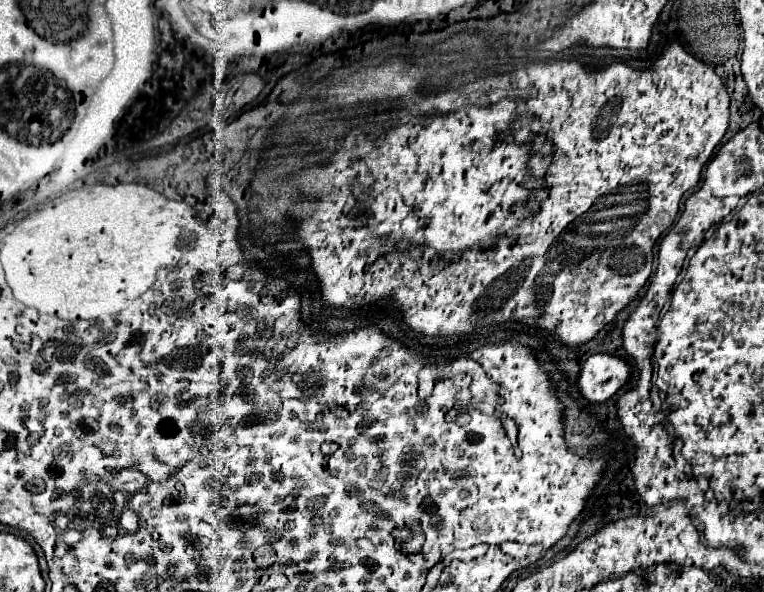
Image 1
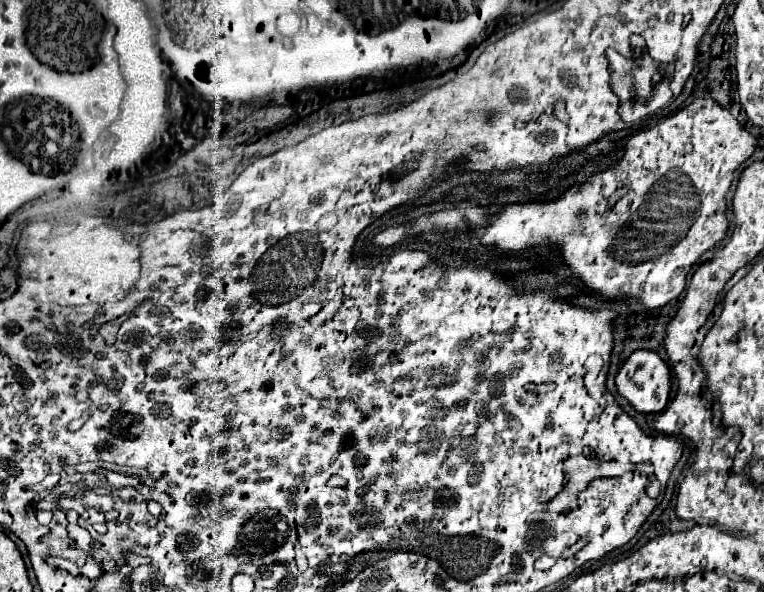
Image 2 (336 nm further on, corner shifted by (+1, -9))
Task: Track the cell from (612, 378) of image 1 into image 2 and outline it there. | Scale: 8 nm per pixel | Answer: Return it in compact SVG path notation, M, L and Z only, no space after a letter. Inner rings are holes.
M637 350L621 366L621 370L617 374L617 390L623 398L627 398L643 414L663 412L667 402L669 402L669 396L671 396L669 364L659 354L655 354L651 350Z

